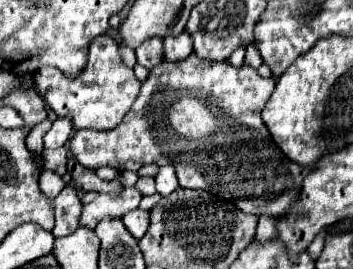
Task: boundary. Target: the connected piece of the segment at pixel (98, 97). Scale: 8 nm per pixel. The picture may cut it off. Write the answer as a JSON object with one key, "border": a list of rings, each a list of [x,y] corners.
{"border":[[[101,35],[91,43],[89,65],[79,77],[69,79],[55,67],[41,67],[33,79],[37,93],[45,99],[45,103],[57,113],[57,117],[71,117],[75,129],[115,129],[131,109],[141,89],[133,69],[123,63],[119,45],[109,35]]]}

